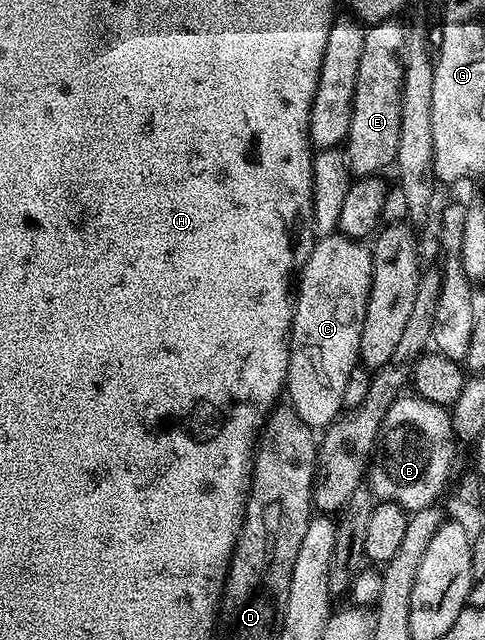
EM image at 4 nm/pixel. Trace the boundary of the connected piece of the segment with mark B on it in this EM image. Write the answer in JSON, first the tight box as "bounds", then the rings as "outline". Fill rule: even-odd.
{"bounds":[367,394,456,514],"outline":[[[401,394],[389,406],[389,414],[381,422],[379,437],[375,440],[372,464],[368,469],[367,484],[376,501],[401,506],[408,514],[432,507],[442,494],[451,476],[451,463],[455,460],[456,441],[451,430],[451,413],[442,404],[424,400],[418,394]]]}

